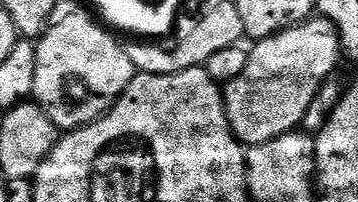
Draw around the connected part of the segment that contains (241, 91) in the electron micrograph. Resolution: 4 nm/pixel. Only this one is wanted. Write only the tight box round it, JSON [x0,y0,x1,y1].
[224,17,342,145]

